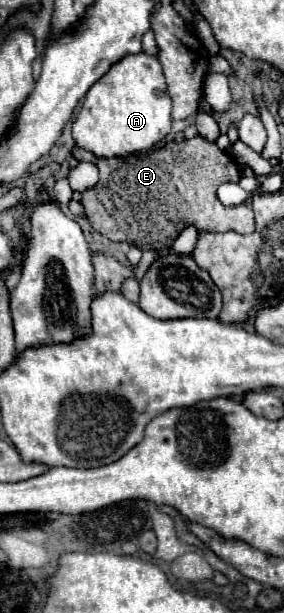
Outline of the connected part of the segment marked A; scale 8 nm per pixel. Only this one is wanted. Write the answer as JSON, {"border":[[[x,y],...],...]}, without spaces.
{"border":[[[129,53],[87,91],[73,123],[73,139],[97,157],[123,157],[151,149],[171,131],[171,121],[171,99],[159,59]]]}

